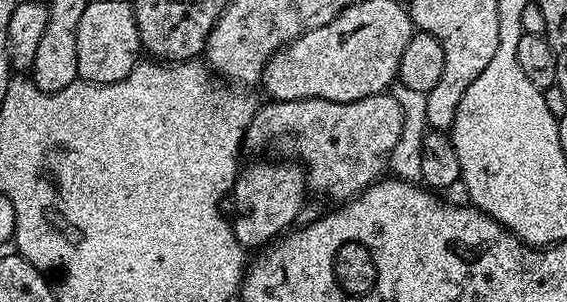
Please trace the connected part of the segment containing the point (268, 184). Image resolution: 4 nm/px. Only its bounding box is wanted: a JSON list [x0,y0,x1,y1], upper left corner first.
[232,159,308,251]

